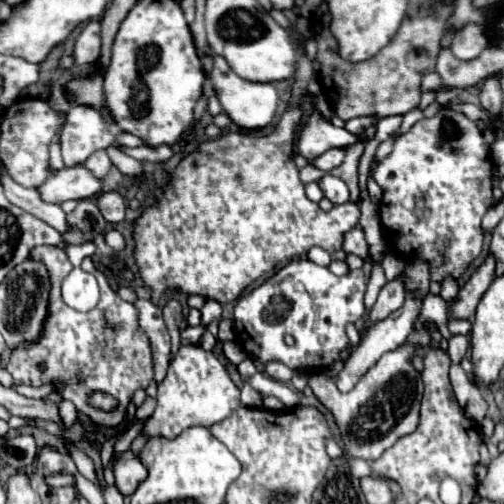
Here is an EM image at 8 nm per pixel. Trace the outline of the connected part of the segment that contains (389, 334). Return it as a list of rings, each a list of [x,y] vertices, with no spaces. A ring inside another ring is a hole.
[[[407,291],[405,293],[405,303],[403,307],[399,307],[397,311],[393,311],[389,317],[377,321],[361,339],[359,347],[353,351],[353,355],[347,359],[343,371],[337,375],[335,383],[339,387],[339,391],[351,391],[355,387],[355,383],[365,375],[365,371],[369,371],[369,367],[373,367],[373,363],[377,363],[377,359],[381,359],[381,355],[385,351],[393,351],[393,347],[399,347],[401,343],[405,343],[405,335],[409,335],[409,331],[415,329],[417,319],[421,317],[421,307],[423,307],[423,299],[417,295],[417,291]]]

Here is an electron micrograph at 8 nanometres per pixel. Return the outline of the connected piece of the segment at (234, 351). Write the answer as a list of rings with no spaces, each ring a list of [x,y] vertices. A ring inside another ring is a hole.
[[[233,341],[223,343],[223,351],[225,351],[225,357],[227,357],[231,363],[235,363],[235,365],[239,365],[239,363],[245,359],[245,351],[243,351],[239,345],[235,345]]]

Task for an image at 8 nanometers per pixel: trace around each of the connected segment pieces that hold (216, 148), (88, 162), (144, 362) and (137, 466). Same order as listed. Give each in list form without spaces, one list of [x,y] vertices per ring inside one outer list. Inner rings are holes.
[[[301,51],[295,83],[291,87],[291,99],[281,115],[273,133],[253,137],[253,133],[227,133],[219,139],[201,143],[189,153],[173,171],[163,199],[149,207],[135,225],[135,261],[145,285],[151,287],[157,301],[165,289],[181,289],[187,295],[205,295],[221,303],[235,301],[245,287],[257,281],[263,273],[275,269],[275,265],[307,253],[311,247],[323,247],[333,253],[341,249],[343,235],[359,225],[359,207],[355,203],[333,205],[331,211],[323,211],[317,203],[309,201],[299,179],[299,169],[293,161],[295,133],[303,117],[303,99],[307,85],[313,77],[313,65]]]
[[[95,151],[91,157],[87,157],[83,161],[83,167],[89,169],[97,179],[103,179],[107,175],[107,171],[111,169],[111,161],[107,157],[107,151]]]
[[[91,257],[81,263],[83,271],[97,277],[101,287],[101,299],[95,309],[79,313],[67,307],[61,299],[61,279],[53,279],[49,291],[47,319],[43,321],[41,335],[35,343],[23,343],[11,351],[7,371],[13,375],[15,383],[41,387],[41,385],[63,385],[57,393],[63,399],[75,403],[77,411],[87,415],[91,423],[99,427],[119,427],[125,421],[127,405],[137,389],[147,389],[153,381],[153,355],[147,335],[139,329],[139,311],[133,303],[123,301],[109,285],[107,277],[95,269]],[[91,389],[103,389],[117,397],[119,407],[115,411],[99,411],[87,403]]]
[[[127,449],[125,453],[113,457],[113,473],[115,473],[115,487],[123,497],[133,495],[141,481],[149,475],[147,467],[141,463],[139,455]]]

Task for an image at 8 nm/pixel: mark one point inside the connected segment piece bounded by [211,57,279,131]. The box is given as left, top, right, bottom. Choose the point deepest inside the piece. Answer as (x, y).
(251, 106)

